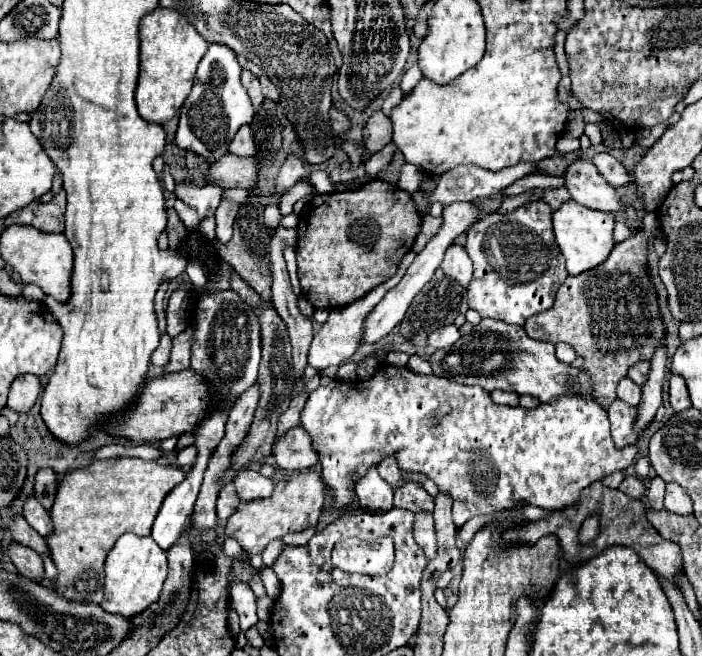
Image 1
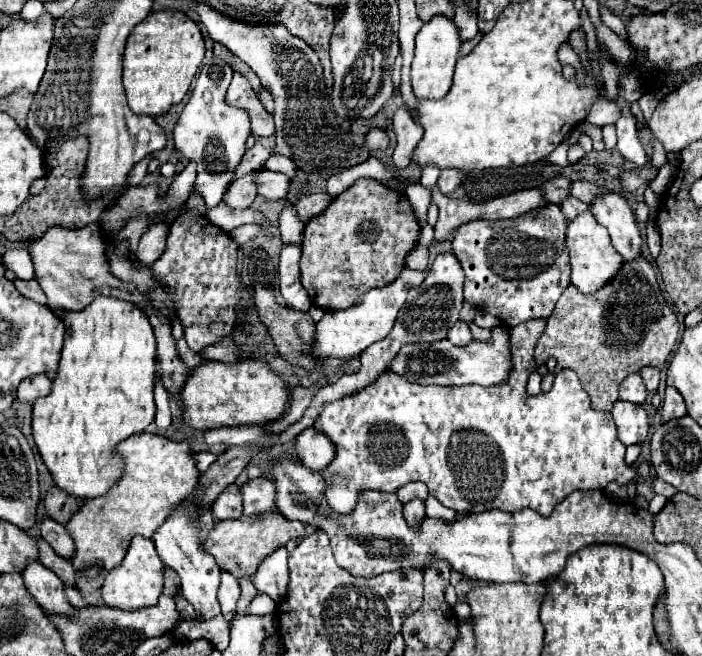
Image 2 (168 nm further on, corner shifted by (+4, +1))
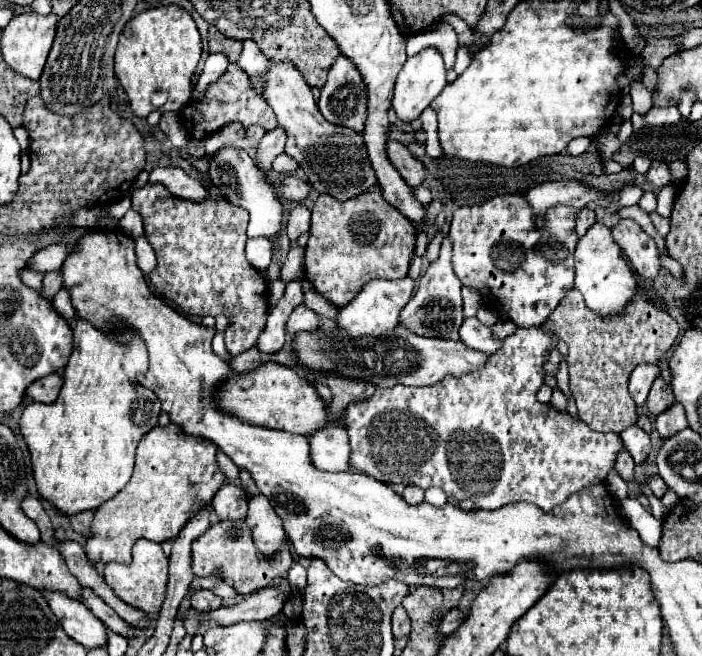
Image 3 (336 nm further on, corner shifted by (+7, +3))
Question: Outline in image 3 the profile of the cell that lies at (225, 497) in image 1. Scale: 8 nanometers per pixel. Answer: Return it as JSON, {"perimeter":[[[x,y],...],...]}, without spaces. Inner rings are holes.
{"perimeter":[[[225,484],[217,490],[211,506],[219,520],[243,520],[247,514],[247,492],[239,486]]]}

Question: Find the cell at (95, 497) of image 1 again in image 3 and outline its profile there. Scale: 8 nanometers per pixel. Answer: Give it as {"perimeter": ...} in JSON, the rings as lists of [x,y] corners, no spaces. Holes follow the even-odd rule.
{"perimeter":[[[175,424],[155,426],[153,430],[149,430],[141,438],[141,444],[137,448],[135,472],[133,472],[129,484],[117,496],[113,496],[111,500],[107,500],[105,504],[101,504],[95,510],[91,536],[85,538],[85,544],[83,544],[85,552],[89,554],[89,562],[93,566],[97,566],[97,562],[101,562],[101,564],[109,564],[109,562],[129,564],[131,562],[131,546],[133,546],[135,540],[147,538],[151,542],[165,542],[165,540],[175,538],[177,532],[185,526],[185,522],[191,518],[191,514],[195,514],[197,506],[203,500],[211,502],[215,492],[225,482],[225,476],[215,462],[215,452],[217,452],[217,446],[213,442],[197,438],[197,436],[189,436]],[[203,484],[205,484],[205,496],[199,498],[197,488],[203,486]]]}

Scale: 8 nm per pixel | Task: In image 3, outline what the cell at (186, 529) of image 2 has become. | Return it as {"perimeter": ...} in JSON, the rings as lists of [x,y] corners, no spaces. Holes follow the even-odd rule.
{"perimeter":[[[203,588],[193,590],[189,600],[191,600],[191,606],[197,610],[215,610],[221,606],[221,598],[211,590],[203,590]]]}

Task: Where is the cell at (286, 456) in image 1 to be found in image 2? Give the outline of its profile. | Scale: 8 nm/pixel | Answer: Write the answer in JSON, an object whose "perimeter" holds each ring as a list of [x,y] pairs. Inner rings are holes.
{"perimeter":[[[308,428],[296,436],[294,456],[310,470],[324,470],[336,458],[336,446],[316,428]]]}

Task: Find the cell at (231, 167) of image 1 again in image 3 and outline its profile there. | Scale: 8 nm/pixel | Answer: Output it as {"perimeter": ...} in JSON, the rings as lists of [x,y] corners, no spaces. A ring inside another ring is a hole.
{"perimeter":[[[285,176],[283,182],[275,184],[281,200],[287,200],[287,202],[301,202],[309,196],[311,192],[311,186],[309,182],[297,178],[297,176]]]}

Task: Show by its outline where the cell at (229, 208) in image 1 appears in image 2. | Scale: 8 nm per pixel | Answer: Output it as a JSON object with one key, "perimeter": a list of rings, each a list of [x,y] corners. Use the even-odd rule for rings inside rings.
{"perimeter":[[[256,168],[252,172],[248,172],[246,176],[232,182],[228,192],[224,194],[224,202],[230,208],[248,208],[254,202],[254,198],[258,196],[258,192],[256,192],[256,174],[260,170],[262,168]]]}

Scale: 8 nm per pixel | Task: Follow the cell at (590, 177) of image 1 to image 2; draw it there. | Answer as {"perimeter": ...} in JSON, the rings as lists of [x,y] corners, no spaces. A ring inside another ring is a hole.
{"perimeter":[[[614,192],[600,196],[596,202],[592,202],[590,212],[602,226],[608,228],[612,246],[618,250],[624,262],[632,262],[642,254],[642,232],[634,220],[634,212],[622,196]]]}

